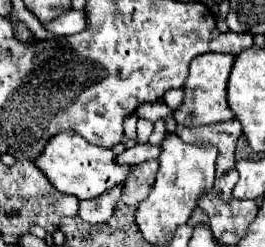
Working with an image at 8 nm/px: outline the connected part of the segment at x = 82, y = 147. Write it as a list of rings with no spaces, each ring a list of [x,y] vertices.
[[[59,132],[57,136],[51,138],[51,144],[47,144],[45,150],[35,158],[35,166],[47,176],[47,180],[59,192],[73,194],[79,200],[89,200],[103,194],[111,186],[125,182],[127,172],[131,168],[123,168],[113,160],[115,160],[115,154],[109,148],[87,144],[87,140],[83,140],[75,132]]]

